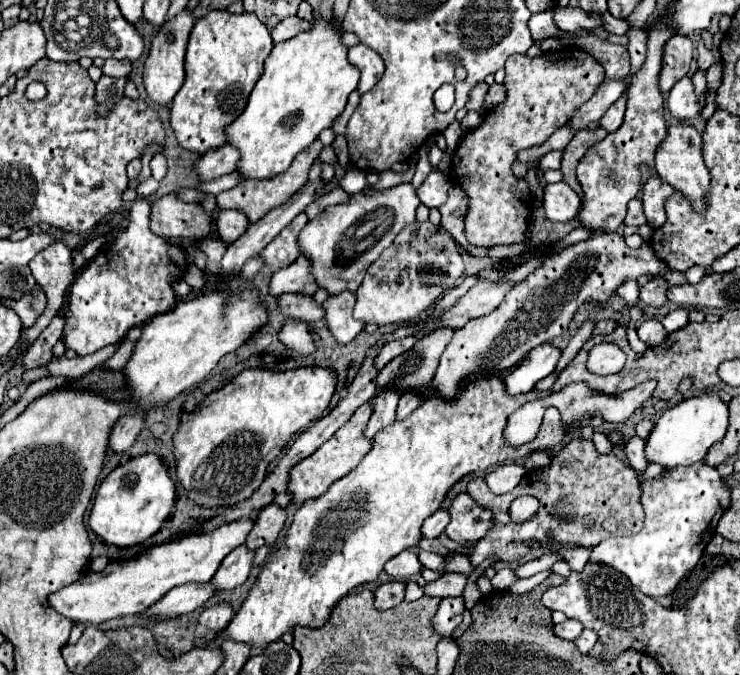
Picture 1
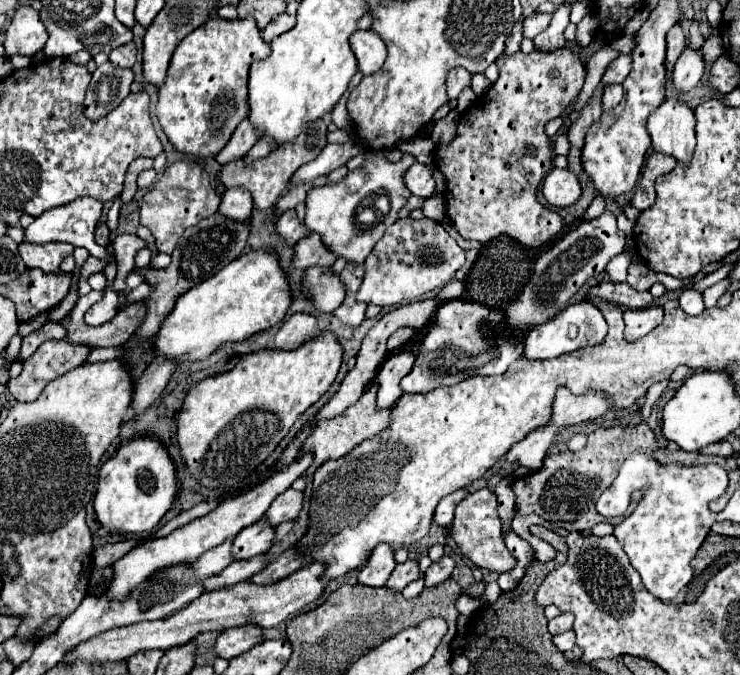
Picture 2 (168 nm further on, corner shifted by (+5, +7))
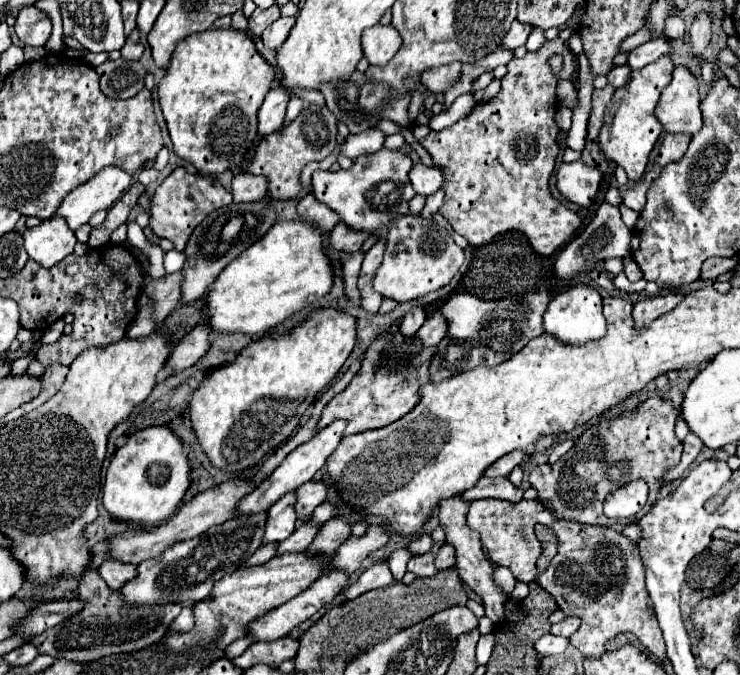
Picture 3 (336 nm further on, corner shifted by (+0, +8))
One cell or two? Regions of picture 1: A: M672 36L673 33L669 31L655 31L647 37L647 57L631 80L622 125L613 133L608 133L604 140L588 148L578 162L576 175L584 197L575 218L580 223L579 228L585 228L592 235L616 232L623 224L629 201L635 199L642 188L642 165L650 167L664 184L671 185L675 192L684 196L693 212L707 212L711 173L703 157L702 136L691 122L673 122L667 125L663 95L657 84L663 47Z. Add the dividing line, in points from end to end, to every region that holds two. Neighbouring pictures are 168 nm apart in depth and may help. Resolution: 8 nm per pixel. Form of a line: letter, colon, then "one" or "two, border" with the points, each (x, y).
A: two, border (668, 125), (666, 127), (667, 134), (655, 151), (654, 170)

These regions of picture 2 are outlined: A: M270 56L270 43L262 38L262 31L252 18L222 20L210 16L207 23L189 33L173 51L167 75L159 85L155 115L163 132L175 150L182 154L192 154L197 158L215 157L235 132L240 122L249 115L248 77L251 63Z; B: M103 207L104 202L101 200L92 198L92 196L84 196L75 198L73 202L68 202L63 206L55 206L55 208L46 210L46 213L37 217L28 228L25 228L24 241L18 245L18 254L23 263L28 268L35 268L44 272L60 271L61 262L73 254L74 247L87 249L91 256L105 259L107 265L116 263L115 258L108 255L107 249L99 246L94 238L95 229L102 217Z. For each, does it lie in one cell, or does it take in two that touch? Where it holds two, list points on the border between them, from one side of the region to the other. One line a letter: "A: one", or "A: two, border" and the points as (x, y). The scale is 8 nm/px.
A: one
B: two, border (24, 241), (34, 243), (66, 241), (73, 247)

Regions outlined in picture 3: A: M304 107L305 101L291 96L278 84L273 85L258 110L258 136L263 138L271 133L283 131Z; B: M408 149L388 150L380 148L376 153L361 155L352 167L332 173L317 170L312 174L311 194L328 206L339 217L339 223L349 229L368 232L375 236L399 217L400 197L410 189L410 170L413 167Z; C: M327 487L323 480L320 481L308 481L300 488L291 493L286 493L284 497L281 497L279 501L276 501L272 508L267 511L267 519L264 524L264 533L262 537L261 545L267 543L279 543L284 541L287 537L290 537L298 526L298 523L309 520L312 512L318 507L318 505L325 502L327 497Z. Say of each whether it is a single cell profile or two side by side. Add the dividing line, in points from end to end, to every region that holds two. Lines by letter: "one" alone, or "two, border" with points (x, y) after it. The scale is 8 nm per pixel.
A: two, border (291, 96), (287, 102), (285, 115), (278, 129), (279, 131)
B: one
C: two, border (293, 491), (293, 510), (298, 522)

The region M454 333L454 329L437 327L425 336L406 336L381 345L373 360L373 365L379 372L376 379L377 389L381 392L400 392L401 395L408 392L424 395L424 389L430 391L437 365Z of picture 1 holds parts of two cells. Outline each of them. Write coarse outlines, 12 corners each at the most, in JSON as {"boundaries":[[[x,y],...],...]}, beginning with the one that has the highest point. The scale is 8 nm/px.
{"boundaries":[[[437,327],[378,373],[377,389],[430,391],[455,330]],[[406,336],[381,345],[373,365],[381,371],[418,341]]]}

